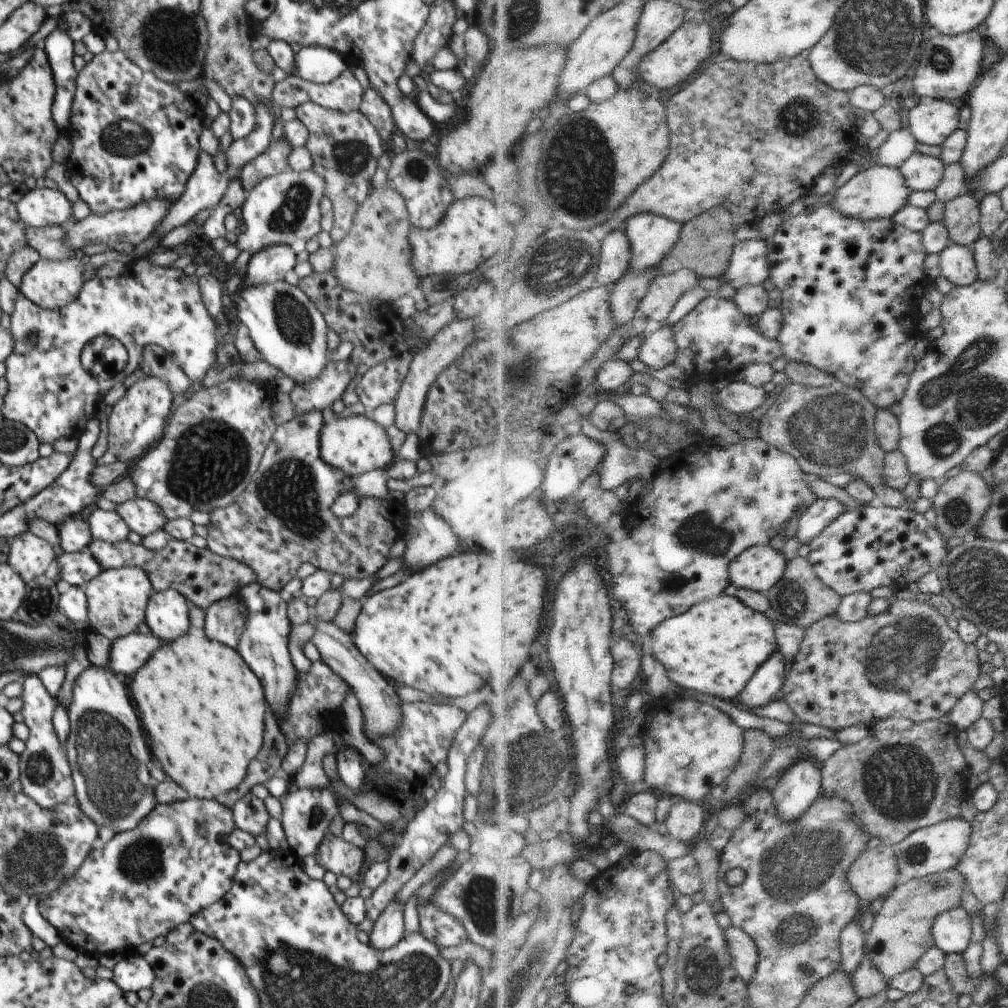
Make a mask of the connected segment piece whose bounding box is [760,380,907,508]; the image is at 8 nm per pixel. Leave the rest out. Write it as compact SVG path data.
M836 380L834 384L826 387L812 387L799 383L789 383L788 386L777 396L776 402L761 421L761 438L776 448L790 452L798 458L804 472L816 476L836 476L837 474L849 473L860 479L868 480L874 492L878 494L878 503L889 508L907 508L904 492L894 489L885 484L884 468L887 464L887 450L880 444L877 432L877 417L879 409L862 389L847 386L844 382Z

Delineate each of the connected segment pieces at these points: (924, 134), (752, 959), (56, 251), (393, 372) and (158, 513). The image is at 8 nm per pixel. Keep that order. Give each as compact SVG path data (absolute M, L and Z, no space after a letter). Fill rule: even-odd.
M936 99L932 104L920 104L911 110L910 127L920 143L940 146L958 128L960 112L954 104Z
M732 925L727 930L726 938L730 944L734 969L748 985L752 984L756 980L756 972L759 972L759 945L742 926L738 925Z
M66 226L25 227L27 244L38 251L42 259L64 260L77 255L67 245Z
M405 352L400 356L387 358L372 367L356 382L359 401L365 406L365 416L371 418L371 412L381 404L395 402L400 387L410 370L414 353Z
M140 497L119 504L115 511L142 537L164 530L169 522L158 504Z

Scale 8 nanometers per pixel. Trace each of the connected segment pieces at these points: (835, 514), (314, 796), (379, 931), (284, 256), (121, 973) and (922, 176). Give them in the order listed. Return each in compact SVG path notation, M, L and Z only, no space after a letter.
M836 498L820 499L799 522L796 537L802 544L811 545L826 528L849 511L848 506Z
M291 786L290 790L280 799L282 816L279 819L289 844L289 852L296 854L300 860L315 854L322 839L329 832L328 826L332 819L340 814L339 798L335 794L338 792L333 788L298 789Z
M394 898L374 923L368 946L383 951L396 946L402 940L406 934L403 909L404 907L397 904Z
M270 245L251 255L245 274L246 285L269 285L284 281L286 274L297 265L296 253L288 245Z
M132 951L124 953L124 958L113 969L113 981L124 991L138 991L151 988L155 979L151 964Z
M916 152L901 170L912 190L937 191L942 182L945 165L940 158Z

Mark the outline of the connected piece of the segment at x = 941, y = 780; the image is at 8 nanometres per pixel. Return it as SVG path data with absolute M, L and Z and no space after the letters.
M941 720L929 721L928 723L918 723L908 731L898 730L883 730L880 732L871 732L867 738L855 745L846 745L837 750L829 760L823 765L823 795L828 798L840 798L840 800L848 800L854 806L854 816L856 822L864 824L866 832L872 837L879 837L884 845L897 846L900 842L908 839L914 832L926 828L926 826L935 826L942 820L960 817L960 811L963 808L964 802L971 796L971 791L968 790L968 780L972 780L972 764L968 764L966 758L960 752L956 744L958 732L953 729L951 724L943 724Z

